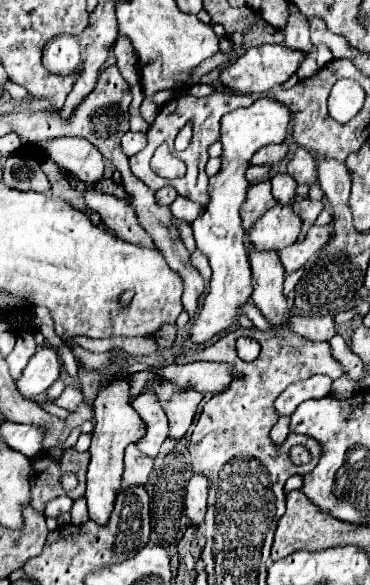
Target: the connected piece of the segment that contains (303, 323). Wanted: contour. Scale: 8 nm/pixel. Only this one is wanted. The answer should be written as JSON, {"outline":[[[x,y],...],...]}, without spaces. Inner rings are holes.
{"outline":[[[290,317],[290,331],[308,337],[312,341],[330,341],[336,335],[334,317]]]}

